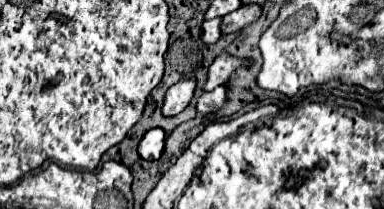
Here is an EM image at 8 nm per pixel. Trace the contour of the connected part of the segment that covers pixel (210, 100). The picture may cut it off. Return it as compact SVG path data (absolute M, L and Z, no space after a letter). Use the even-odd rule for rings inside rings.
M219 86L219 88L213 90L213 92L203 92L201 98L199 98L197 104L195 104L197 112L205 116L205 114L211 114L211 112L219 110L219 108L225 104L225 92L227 92L225 86Z

